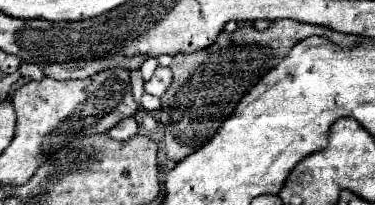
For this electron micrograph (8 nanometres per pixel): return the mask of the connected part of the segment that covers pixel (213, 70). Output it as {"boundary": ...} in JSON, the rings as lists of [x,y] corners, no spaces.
{"boundary":[[[275,20],[263,32],[253,26],[241,26],[235,32],[221,32],[217,42],[211,46],[191,52],[175,54],[171,62],[173,84],[161,96],[161,124],[165,126],[165,150],[175,162],[203,148],[221,128],[221,124],[233,114],[239,100],[251,90],[269,68],[277,66],[287,52],[301,40],[309,36],[329,38],[339,46],[357,46],[359,36],[341,34],[325,26],[305,24],[297,20]]]}

